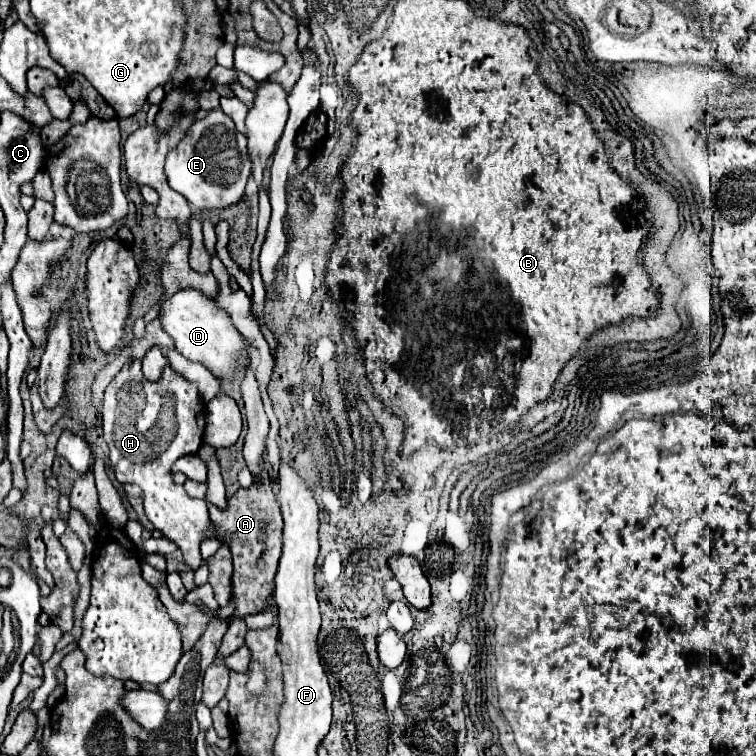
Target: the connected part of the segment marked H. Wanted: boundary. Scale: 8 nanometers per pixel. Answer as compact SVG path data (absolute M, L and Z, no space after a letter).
M128 360L104 392L102 430L102 436L110 448L116 478L122 484L130 482L142 488L148 520L158 532L180 546L184 562L190 570L198 570L204 564L200 544L210 526L208 504L206 500L190 498L184 486L176 486L172 482L170 474L170 466L180 456L196 454L202 444L204 400L198 392L198 384L174 372L170 364L164 366L160 380L150 382L140 370L140 360Z

